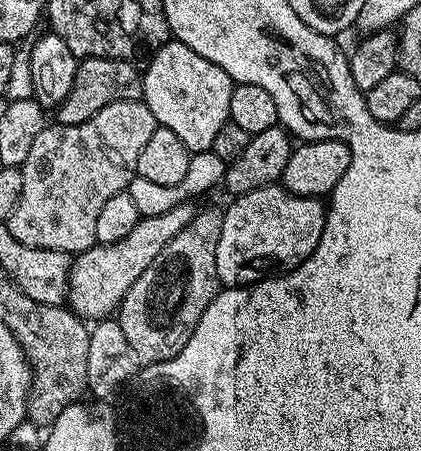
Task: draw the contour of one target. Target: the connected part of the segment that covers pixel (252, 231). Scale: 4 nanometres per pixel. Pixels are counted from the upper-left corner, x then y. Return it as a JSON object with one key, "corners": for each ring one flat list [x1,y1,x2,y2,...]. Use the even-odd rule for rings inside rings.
{"corners":[[277,183,234,196,232,200,229,210,224,210,223,231,219,235,215,251,217,280,225,287,252,285,254,281,263,281,270,275,299,267,299,263,303,263,313,254,325,230,327,205,322,198,300,197]]}

